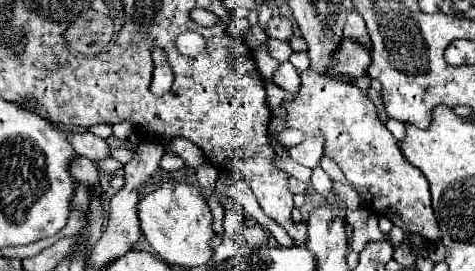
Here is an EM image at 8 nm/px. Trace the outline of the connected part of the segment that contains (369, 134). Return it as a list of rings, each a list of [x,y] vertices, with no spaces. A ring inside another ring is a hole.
[[[307,69],[301,73],[301,89],[293,101],[285,101],[289,117],[287,117],[287,127],[301,129],[307,137],[309,135],[323,135],[325,137],[325,151],[339,163],[341,171],[345,173],[347,183],[359,193],[361,203],[373,211],[375,215],[385,215],[391,221],[399,217],[403,221],[403,227],[409,235],[419,235],[427,243],[437,243],[439,237],[439,225],[431,207],[431,193],[429,193],[429,183],[425,175],[407,163],[407,159],[401,155],[395,137],[389,133],[389,129],[381,123],[377,115],[375,103],[353,83],[345,83],[339,79],[329,79],[313,73]]]

